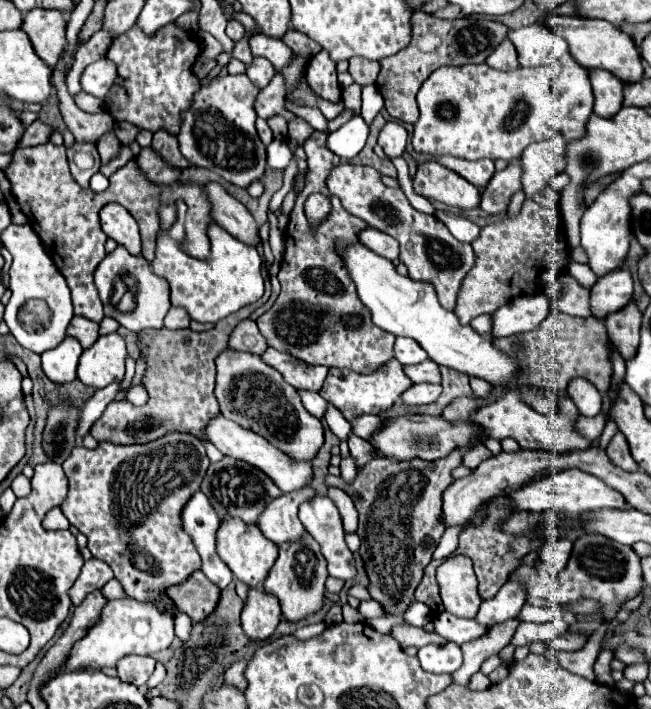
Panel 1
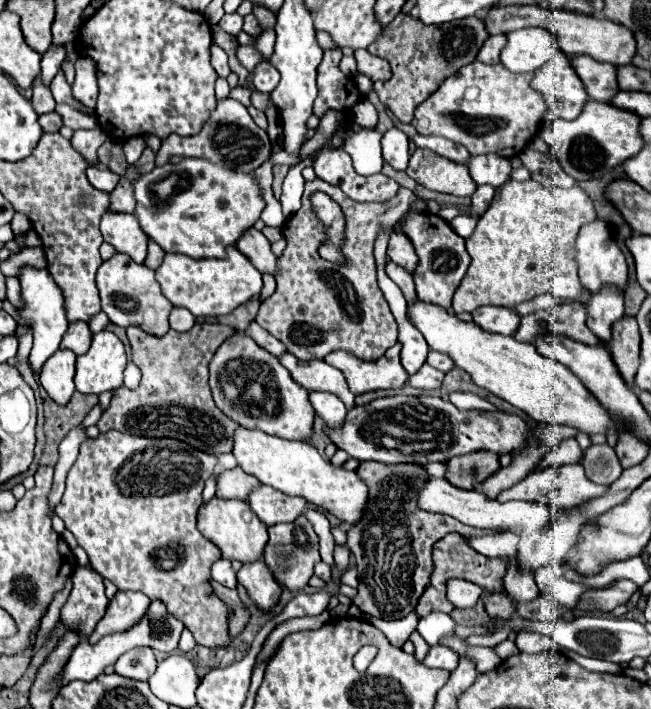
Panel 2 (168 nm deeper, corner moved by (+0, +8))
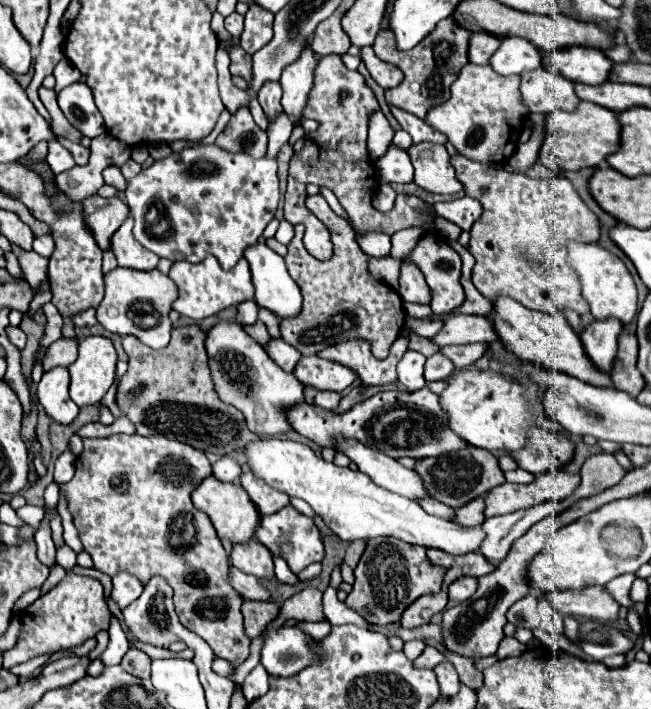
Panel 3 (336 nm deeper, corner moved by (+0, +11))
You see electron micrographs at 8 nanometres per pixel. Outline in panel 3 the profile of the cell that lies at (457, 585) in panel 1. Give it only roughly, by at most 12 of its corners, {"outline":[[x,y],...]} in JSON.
{"outline":[[460,577],[450,585],[448,597],[456,603],[474,595],[478,579]]}

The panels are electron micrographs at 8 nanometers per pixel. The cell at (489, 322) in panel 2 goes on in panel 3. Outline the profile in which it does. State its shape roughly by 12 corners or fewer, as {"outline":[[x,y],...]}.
{"outline":[[454,315],[434,337],[438,347],[492,343],[490,317]]}

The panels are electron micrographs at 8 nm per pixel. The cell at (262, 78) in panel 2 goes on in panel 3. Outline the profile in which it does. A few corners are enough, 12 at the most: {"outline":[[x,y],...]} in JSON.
{"outline":[[266,81],[258,101],[266,117],[280,109],[282,89],[278,81]]}

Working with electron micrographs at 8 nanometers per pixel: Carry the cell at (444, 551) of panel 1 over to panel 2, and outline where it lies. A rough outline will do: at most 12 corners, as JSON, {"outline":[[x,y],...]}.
{"outline":[[582,464],[534,470],[496,500],[572,508],[604,494]]}

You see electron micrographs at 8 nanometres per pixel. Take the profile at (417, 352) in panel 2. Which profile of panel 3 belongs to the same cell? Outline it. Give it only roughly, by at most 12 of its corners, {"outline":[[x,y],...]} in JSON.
{"outline":[[408,349],[398,361],[398,383],[406,391],[426,385],[426,357]]}

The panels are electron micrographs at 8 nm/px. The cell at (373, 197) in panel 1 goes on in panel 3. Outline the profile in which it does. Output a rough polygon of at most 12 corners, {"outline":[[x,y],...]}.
{"outline":[[438,231],[408,257],[430,287],[430,307],[450,313],[464,301],[462,259]]}

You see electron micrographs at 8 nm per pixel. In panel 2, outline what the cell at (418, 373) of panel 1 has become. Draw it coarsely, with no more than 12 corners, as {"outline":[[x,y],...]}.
{"outline":[[430,350],[426,362],[430,366],[450,372],[454,360],[448,354]]}

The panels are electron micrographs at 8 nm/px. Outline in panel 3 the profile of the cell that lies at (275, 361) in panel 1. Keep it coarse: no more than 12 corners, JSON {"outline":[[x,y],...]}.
{"outline":[[302,357],[294,375],[318,391],[342,393],[356,381],[348,367]]}

